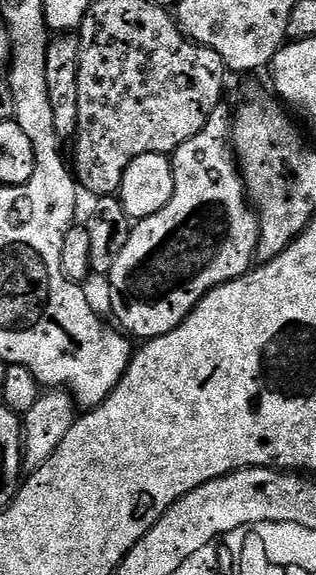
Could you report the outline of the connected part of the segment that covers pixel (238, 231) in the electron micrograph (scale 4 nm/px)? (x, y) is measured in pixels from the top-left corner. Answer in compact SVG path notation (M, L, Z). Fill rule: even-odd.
M219 107L208 123L188 143L181 145L172 155L174 190L168 207L145 217L130 230L128 243L116 259L116 267L108 274L110 281L110 309L117 324L131 338L149 339L168 335L194 308L206 293L249 273L258 252L258 214L254 212L246 195L246 184L238 171L238 162L230 144L231 110Z

